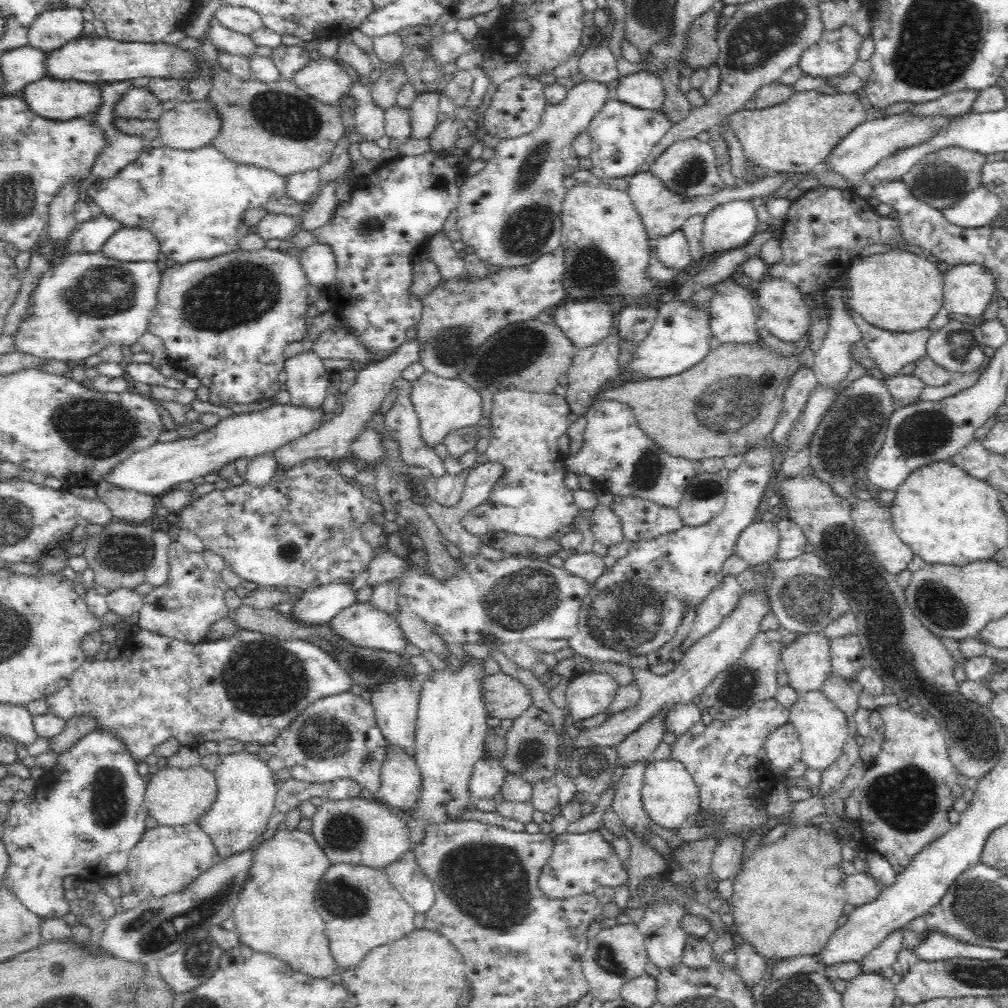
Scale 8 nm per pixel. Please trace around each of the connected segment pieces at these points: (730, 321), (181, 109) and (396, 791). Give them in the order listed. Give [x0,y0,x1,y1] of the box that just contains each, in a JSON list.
[[705,277,758,343],[158,99,220,150],[368,743,420,810]]

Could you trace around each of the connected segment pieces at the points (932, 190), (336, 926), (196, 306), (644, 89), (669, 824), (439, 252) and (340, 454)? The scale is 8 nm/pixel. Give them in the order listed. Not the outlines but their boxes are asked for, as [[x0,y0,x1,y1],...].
[[900,144,988,211],[315,864,415,970],[148,247,311,404],[618,71,665,108],[642,760,702,829],[427,230,467,280],[273,341,418,466]]

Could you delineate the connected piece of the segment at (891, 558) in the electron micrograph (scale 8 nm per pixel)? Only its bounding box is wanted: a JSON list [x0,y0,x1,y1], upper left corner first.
[850,499,914,575]

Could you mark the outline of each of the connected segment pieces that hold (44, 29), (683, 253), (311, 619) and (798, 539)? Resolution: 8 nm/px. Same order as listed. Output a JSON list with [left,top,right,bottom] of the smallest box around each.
[[29,8,85,53],[653,230,697,281],[286,583,355,630],[774,518,807,560]]

